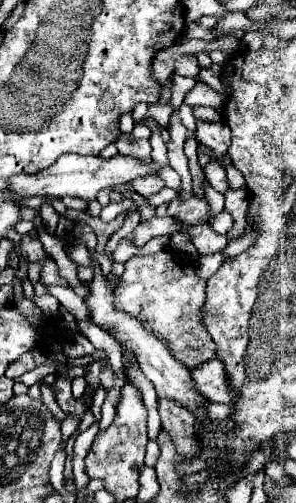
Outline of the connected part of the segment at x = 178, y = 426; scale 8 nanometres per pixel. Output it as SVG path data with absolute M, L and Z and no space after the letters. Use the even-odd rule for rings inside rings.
M159 398L159 414L161 426L171 434L177 452L181 456L195 456L199 452L195 444L195 416L169 398Z

